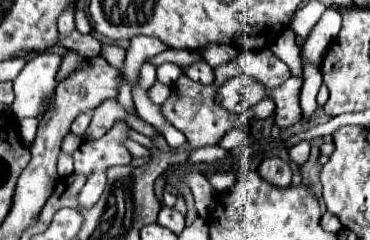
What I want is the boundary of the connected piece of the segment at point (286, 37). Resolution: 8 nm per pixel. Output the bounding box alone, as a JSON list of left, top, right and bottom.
[270,28,304,78]

